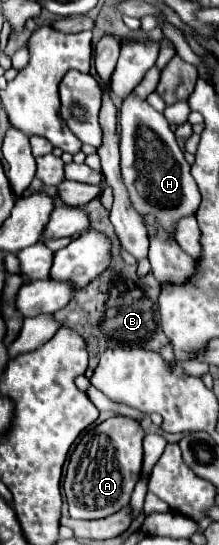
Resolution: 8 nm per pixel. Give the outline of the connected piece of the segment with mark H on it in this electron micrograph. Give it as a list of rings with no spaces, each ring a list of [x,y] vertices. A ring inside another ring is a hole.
[[[129,95],[119,111],[119,125],[121,177],[129,191],[131,205],[141,215],[149,237],[157,235],[157,231],[165,231],[167,237],[173,239],[179,219],[195,215],[201,201],[197,183],[189,173],[189,163],[185,161],[183,151],[177,145],[177,139],[169,129],[167,119],[159,111],[155,111],[147,101]],[[149,215],[155,217],[157,225],[145,221],[145,217]]]

